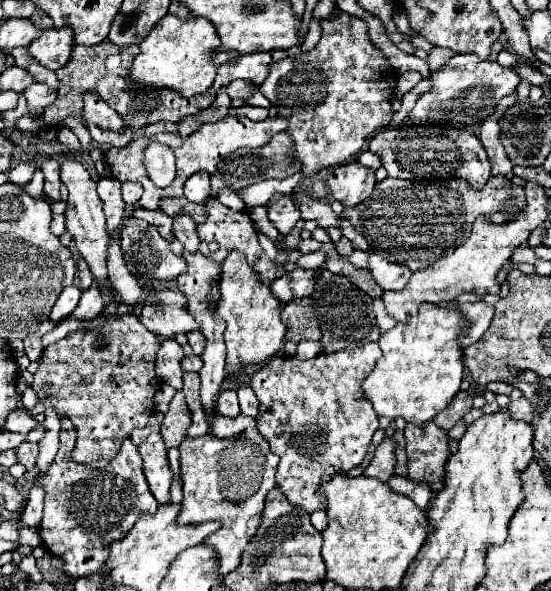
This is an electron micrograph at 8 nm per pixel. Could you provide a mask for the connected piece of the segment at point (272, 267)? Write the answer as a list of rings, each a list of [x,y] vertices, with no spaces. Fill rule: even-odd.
[[[209,199],[209,201],[205,201],[205,207],[207,207],[209,217],[207,217],[205,223],[197,225],[197,231],[199,231],[201,241],[207,241],[207,243],[217,241],[219,247],[225,247],[225,249],[239,249],[241,253],[245,253],[249,265],[261,275],[263,283],[271,283],[271,281],[277,277],[277,265],[265,257],[265,253],[263,253],[263,249],[261,249],[261,245],[259,245],[259,241],[257,241],[257,233],[255,233],[255,229],[253,229],[253,223],[251,223],[249,215],[247,215],[247,213],[237,213],[237,211],[233,211],[233,209],[225,207],[225,205],[221,205],[219,199]]]

